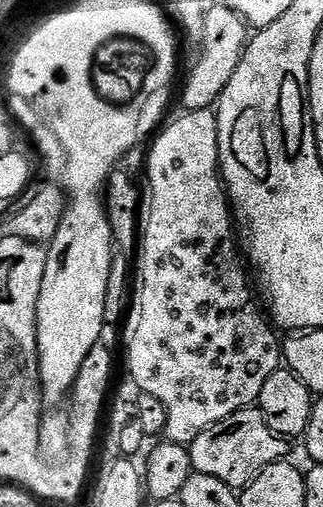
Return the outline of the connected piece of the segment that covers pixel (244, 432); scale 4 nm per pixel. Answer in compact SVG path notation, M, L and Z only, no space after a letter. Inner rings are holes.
M254 406L223 418L223 422L215 422L187 447L194 472L211 474L211 478L219 478L219 482L227 482L227 486L243 490L267 466L286 459L290 455L289 444L286 437L273 433L261 409Z

